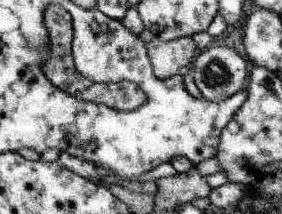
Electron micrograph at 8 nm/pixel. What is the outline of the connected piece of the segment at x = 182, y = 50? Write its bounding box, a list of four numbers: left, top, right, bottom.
[146,36,199,80]

